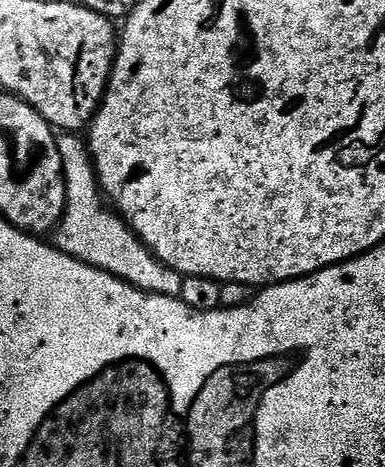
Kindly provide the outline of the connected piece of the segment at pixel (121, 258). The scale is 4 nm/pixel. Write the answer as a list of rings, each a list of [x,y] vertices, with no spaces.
[[[64,133],[57,138],[56,144],[62,153],[66,181],[64,216],[54,232],[56,250],[74,257],[80,263],[110,273],[139,291],[179,297],[185,276],[179,275],[156,258],[151,249],[106,202],[100,190],[100,182],[96,180],[96,166],[92,164],[87,142],[79,134]]]

